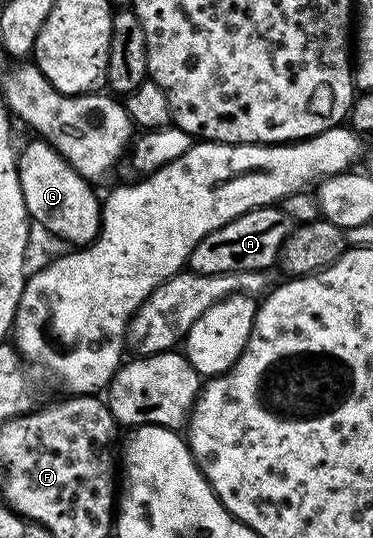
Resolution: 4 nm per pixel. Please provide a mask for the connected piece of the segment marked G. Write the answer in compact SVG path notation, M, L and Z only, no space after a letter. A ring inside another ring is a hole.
M33 140L26 147L21 147L18 156L18 175L20 176L20 184L24 192L24 204L28 208L31 219L35 223L38 222L50 234L55 234L58 238L63 238L69 245L74 248L85 248L98 237L100 229L100 198L94 195L94 190L87 179L80 176L80 172L76 172L76 168L72 168L72 164L68 164L68 160L64 160L64 156L60 156L47 142L41 140Z

